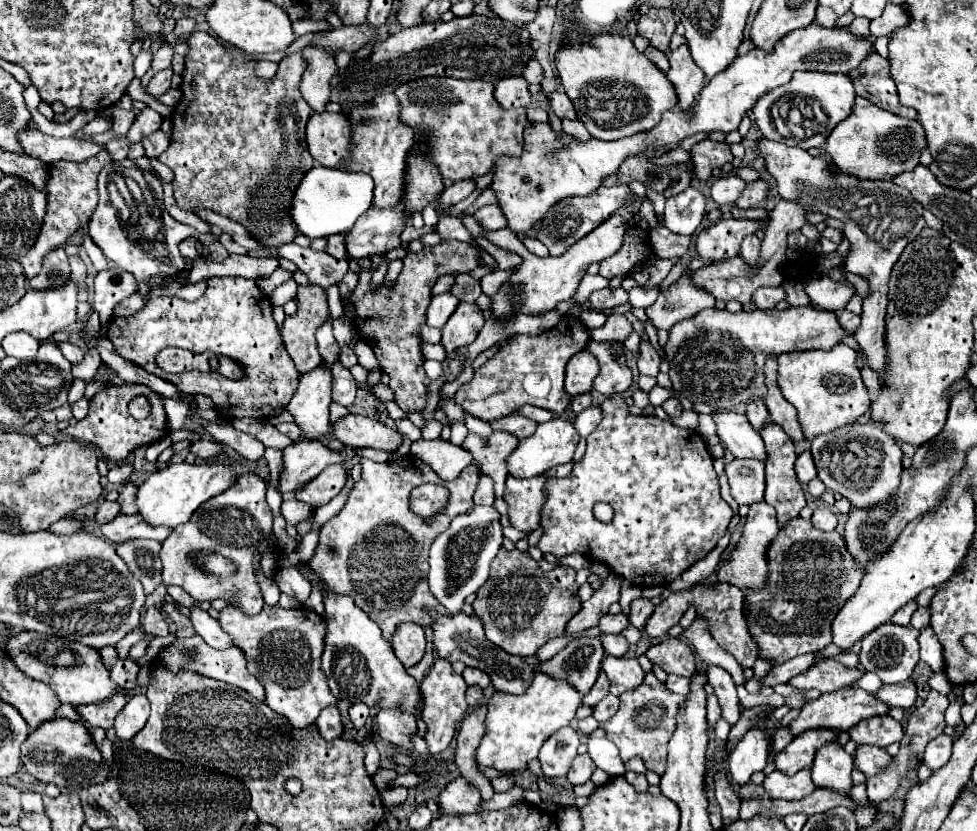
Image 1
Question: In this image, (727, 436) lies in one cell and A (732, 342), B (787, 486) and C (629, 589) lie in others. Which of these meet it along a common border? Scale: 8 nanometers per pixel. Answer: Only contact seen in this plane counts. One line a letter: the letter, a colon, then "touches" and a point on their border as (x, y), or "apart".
A: touches (724, 411)
B: touches (764, 446)
C: apart

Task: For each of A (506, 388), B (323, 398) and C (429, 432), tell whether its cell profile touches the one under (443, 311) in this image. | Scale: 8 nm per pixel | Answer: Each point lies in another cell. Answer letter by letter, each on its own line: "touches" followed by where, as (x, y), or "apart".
A: apart
B: apart
C: apart

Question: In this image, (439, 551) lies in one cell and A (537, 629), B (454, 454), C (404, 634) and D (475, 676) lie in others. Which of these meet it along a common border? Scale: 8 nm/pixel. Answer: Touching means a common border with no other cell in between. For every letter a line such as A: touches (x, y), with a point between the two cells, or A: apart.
A: touches (489, 571)
B: apart
C: apart
D: apart

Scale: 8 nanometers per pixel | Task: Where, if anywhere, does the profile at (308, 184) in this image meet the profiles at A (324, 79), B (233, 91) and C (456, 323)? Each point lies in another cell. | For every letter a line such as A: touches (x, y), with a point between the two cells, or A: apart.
A: apart
B: touches (293, 198)
C: apart

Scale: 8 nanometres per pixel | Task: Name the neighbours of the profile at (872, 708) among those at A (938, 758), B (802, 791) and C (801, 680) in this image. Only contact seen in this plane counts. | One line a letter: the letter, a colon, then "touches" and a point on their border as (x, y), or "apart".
A: apart
B: apart
C: touches (837, 690)

